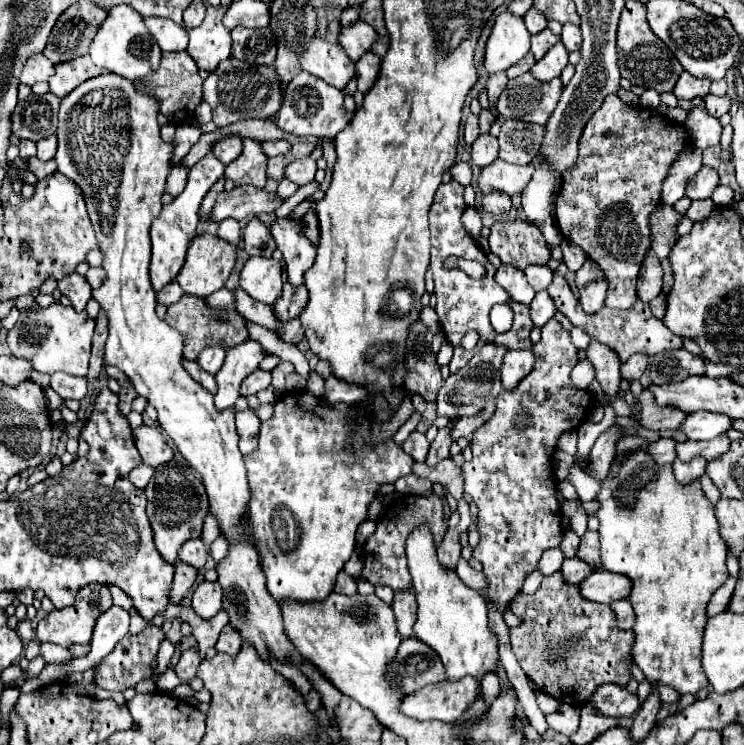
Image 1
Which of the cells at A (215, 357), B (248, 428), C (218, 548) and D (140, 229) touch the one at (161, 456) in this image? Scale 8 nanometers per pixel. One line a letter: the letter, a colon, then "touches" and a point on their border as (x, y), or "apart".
A: apart
B: apart
C: apart
D: touches (161, 429)

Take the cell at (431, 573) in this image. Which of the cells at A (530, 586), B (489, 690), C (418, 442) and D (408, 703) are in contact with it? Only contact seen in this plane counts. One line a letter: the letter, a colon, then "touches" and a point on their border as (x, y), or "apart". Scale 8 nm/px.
A: apart
B: touches (485, 675)
C: apart
D: touches (463, 677)

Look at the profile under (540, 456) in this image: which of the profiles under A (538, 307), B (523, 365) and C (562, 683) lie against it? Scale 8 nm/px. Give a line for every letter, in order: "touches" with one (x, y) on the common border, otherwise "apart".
A: touches (547, 321)
B: touches (527, 375)
C: touches (513, 599)

